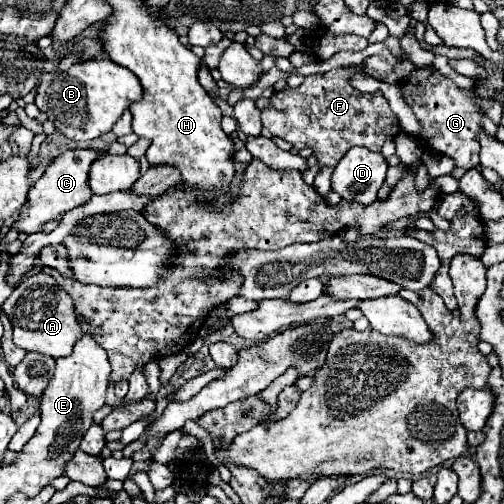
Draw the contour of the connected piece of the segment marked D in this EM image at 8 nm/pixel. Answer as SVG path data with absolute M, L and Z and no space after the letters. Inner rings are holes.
M350 148L332 172L332 190L338 192L346 202L358 202L368 206L376 200L376 192L384 184L386 170L388 170L388 164L382 154L368 152L368 148Z

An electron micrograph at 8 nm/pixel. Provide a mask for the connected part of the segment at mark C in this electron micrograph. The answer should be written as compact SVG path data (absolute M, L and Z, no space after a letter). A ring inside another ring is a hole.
M68 150L64 154L60 154L44 172L44 176L30 188L28 192L28 202L20 208L20 216L16 218L16 222L12 224L12 228L16 228L18 232L38 232L46 222L56 220L58 216L62 216L64 212L88 202L88 198L92 196L92 190L88 186L88 170L90 164L98 158L96 150Z

